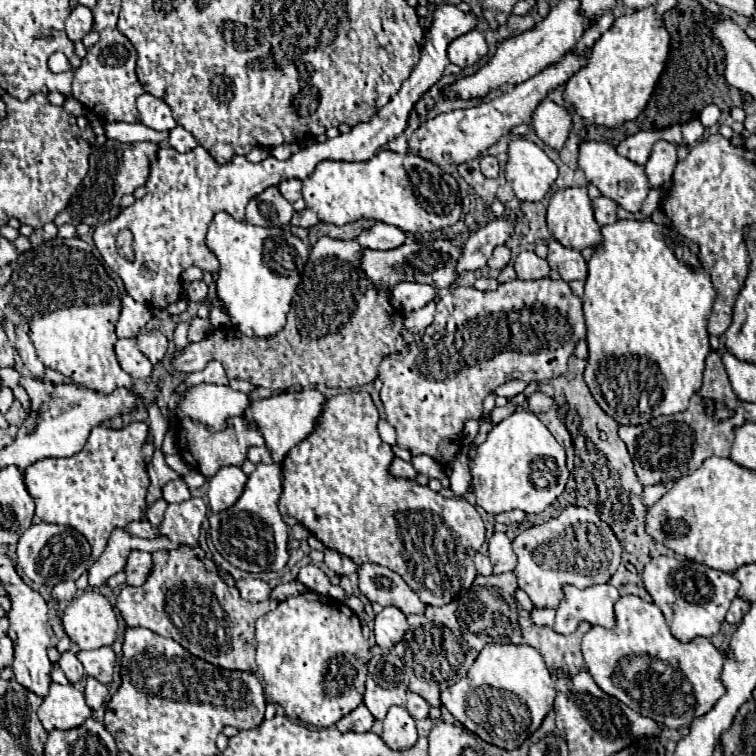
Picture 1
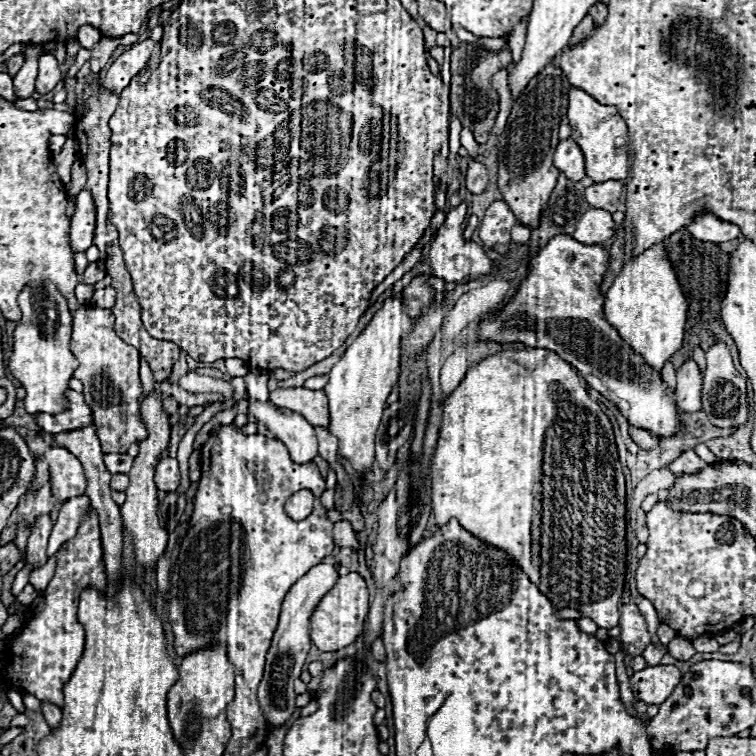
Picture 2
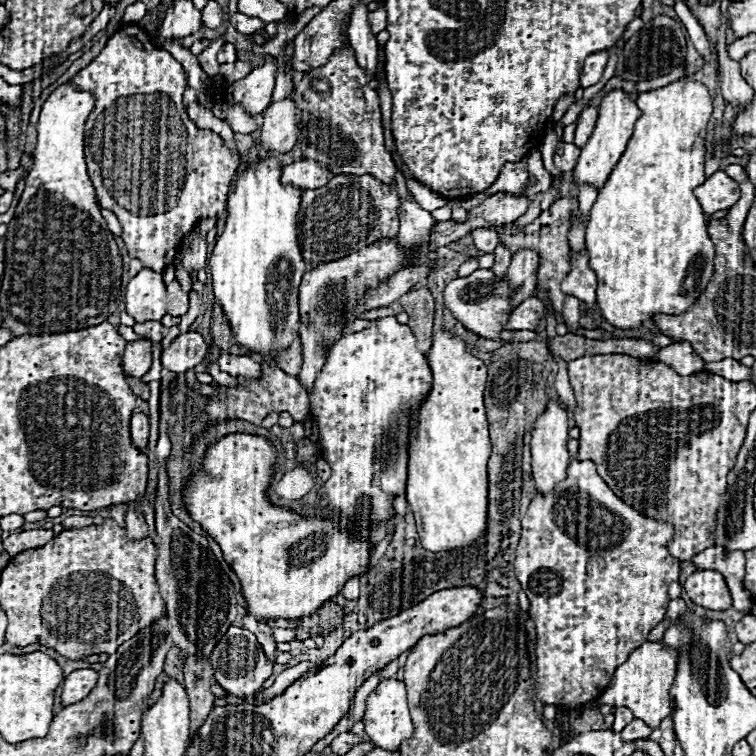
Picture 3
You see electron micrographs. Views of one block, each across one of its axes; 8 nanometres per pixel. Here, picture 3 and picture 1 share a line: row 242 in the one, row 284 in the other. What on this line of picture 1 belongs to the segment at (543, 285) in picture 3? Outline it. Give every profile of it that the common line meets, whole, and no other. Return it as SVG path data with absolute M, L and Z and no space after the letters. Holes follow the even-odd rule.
M510 280L500 284L496 292L480 292L474 286L454 288L438 300L434 322L416 334L406 354L392 354L380 362L378 376L382 380L380 400L386 420L396 430L396 444L412 456L426 454L438 464L448 466L464 444L464 424L482 416L482 402L488 392L510 380L542 382L558 378L566 372L566 362L572 356L580 338L586 336L582 300L572 294L568 282L540 280Z

